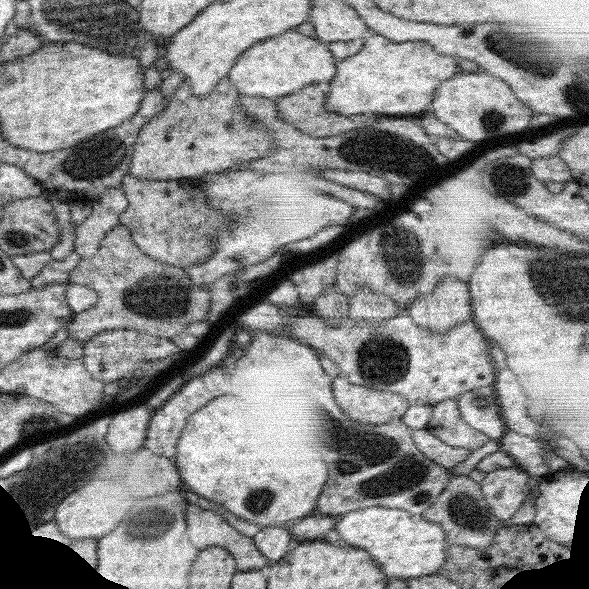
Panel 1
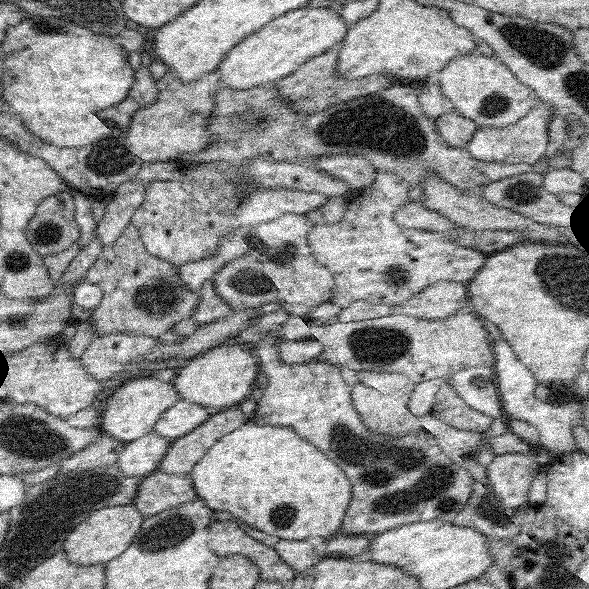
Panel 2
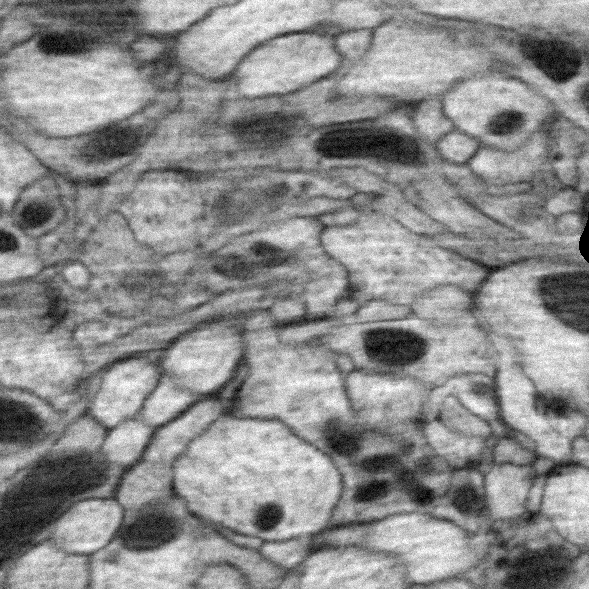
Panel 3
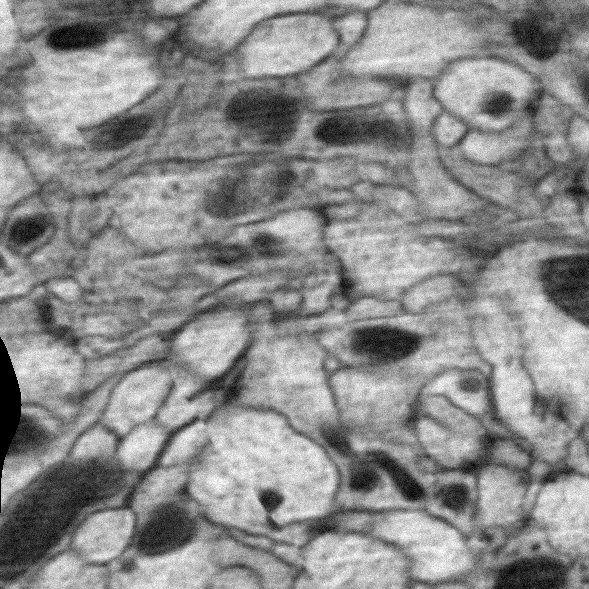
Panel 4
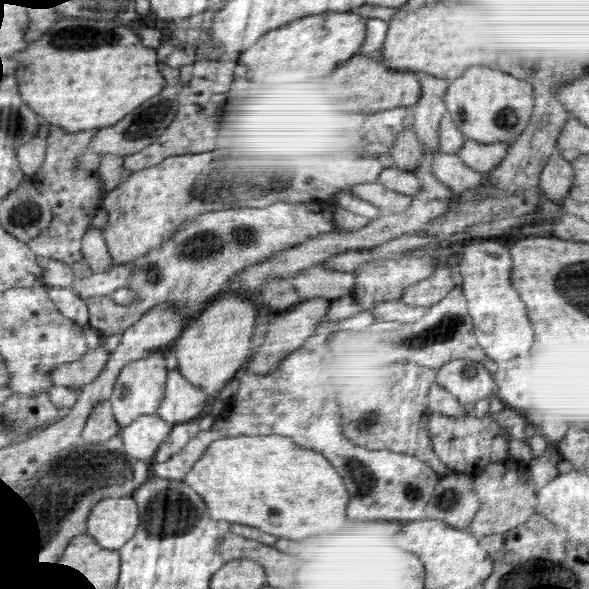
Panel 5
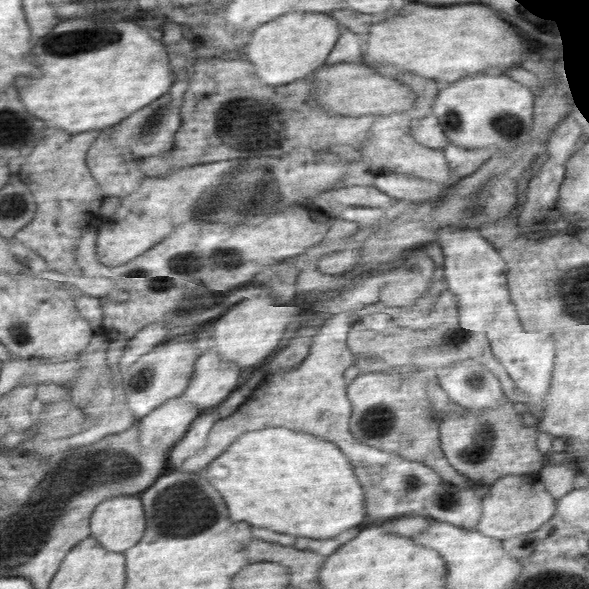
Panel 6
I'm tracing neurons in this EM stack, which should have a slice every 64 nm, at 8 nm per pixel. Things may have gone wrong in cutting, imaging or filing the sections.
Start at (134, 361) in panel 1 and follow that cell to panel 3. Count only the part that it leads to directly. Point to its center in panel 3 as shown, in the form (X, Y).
(91, 336)

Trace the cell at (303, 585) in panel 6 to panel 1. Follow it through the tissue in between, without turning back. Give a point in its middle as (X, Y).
(203, 529)

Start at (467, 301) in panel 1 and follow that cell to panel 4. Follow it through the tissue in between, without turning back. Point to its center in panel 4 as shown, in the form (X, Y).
(429, 294)

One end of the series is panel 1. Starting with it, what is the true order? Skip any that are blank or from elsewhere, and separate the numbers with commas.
1, 2, 3, 4, 5, 6

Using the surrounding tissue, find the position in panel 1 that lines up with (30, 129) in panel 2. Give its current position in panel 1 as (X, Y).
(17, 134)

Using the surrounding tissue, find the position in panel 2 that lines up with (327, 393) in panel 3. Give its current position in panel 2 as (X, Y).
(335, 405)

